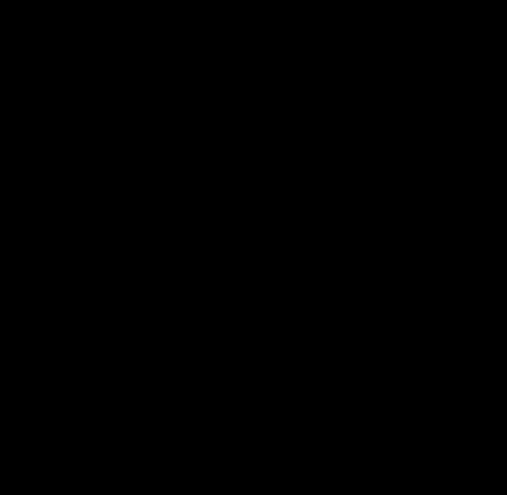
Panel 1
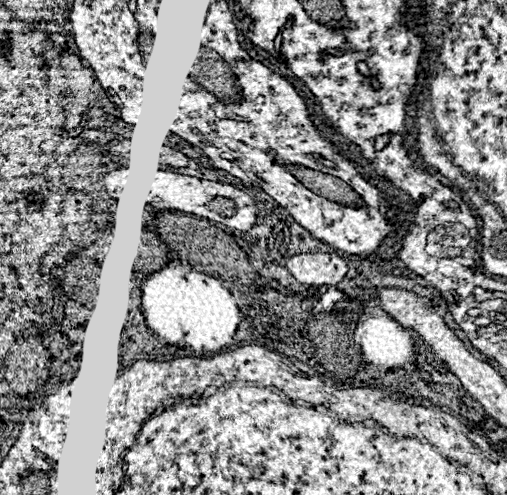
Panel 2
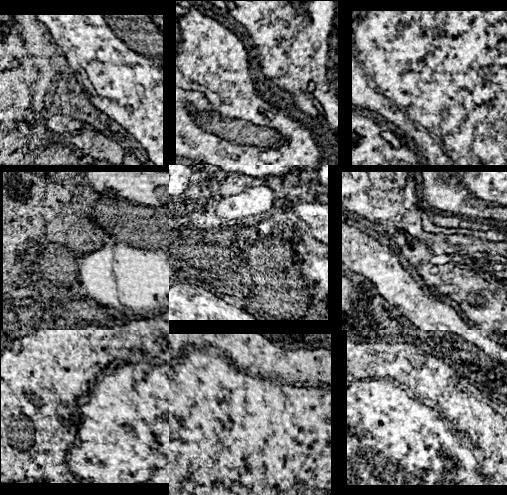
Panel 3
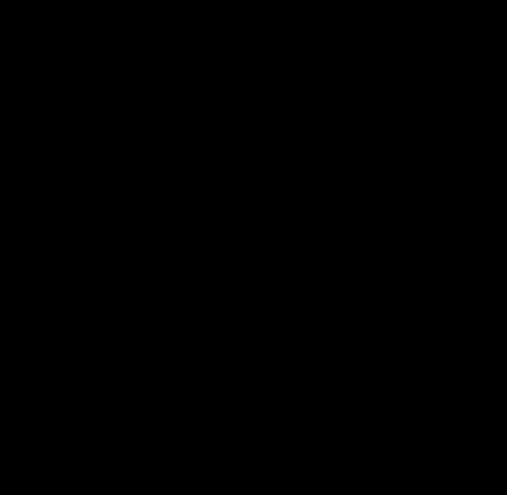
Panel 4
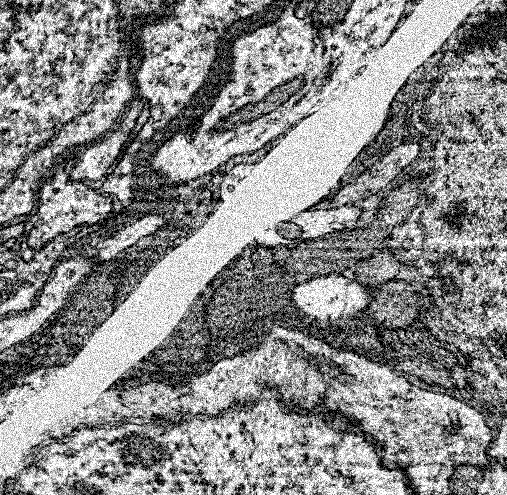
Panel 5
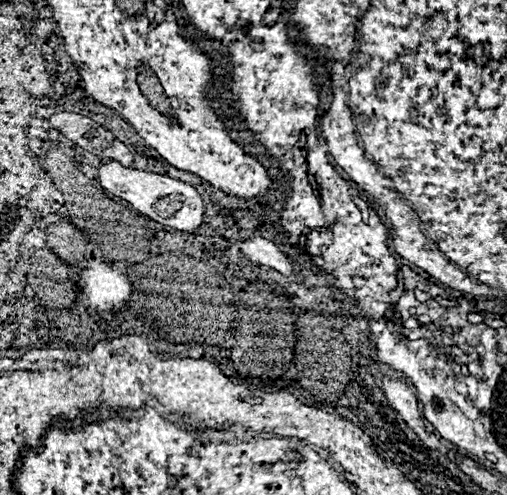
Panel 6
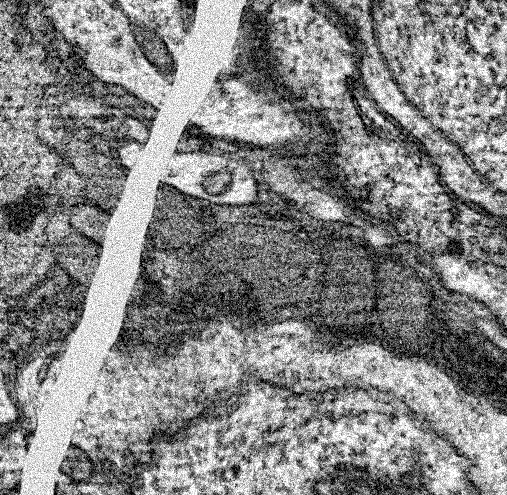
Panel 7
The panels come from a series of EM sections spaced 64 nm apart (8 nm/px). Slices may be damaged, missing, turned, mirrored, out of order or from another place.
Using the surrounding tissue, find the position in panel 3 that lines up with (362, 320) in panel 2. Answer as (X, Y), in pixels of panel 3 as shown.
(297, 247)

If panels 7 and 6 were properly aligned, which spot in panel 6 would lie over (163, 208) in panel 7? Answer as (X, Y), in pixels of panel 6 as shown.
(112, 222)

